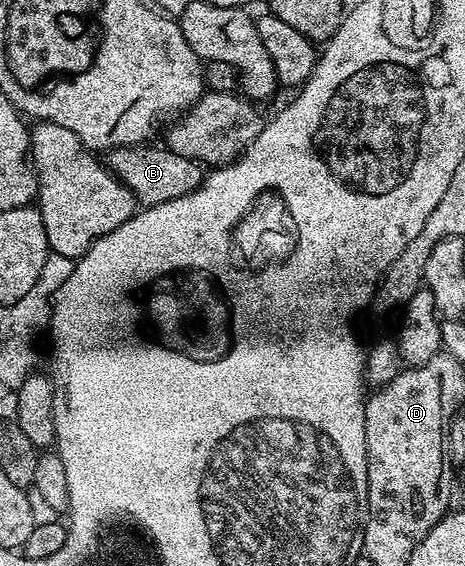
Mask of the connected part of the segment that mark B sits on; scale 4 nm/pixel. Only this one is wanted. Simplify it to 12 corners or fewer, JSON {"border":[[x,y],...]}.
{"border":[[166,146],[110,150],[106,168],[145,207],[196,190],[204,170]]}

